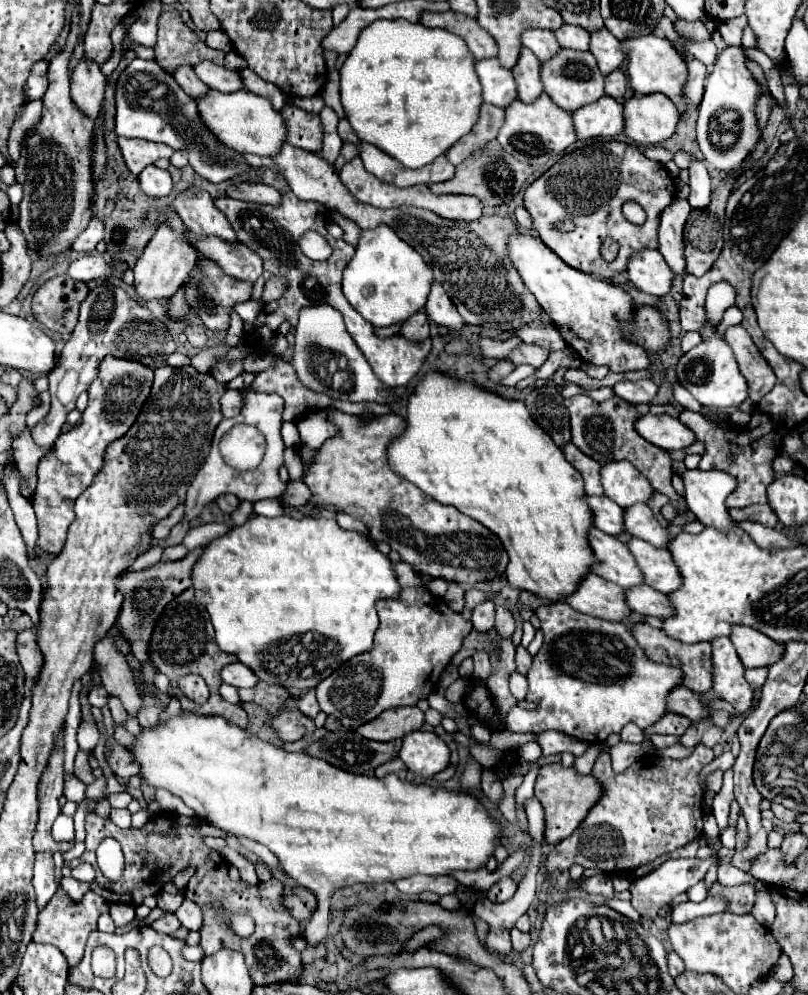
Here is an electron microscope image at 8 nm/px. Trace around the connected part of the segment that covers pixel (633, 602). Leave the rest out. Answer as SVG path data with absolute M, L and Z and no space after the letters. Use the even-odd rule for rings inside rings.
M648 585L626 589L626 601L630 609L640 615L652 615L658 619L668 619L670 615L674 615L674 607L670 607L670 599Z

